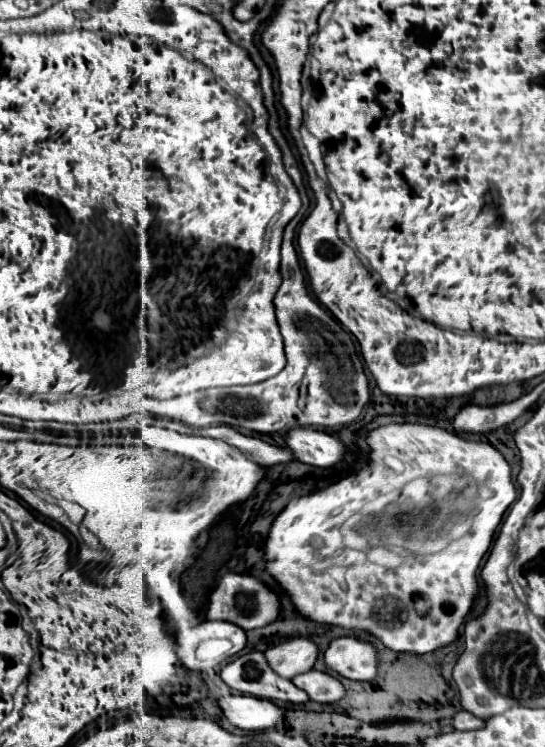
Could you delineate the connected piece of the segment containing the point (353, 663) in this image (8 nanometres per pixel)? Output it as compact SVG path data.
M353 637L333 639L323 653L323 661L329 669L345 679L371 681L377 675L377 653L367 641L357 641Z

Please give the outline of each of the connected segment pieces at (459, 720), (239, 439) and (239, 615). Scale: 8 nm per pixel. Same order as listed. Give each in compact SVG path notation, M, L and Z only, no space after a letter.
M459 711L459 713L455 713L455 715L453 715L451 725L453 725L453 729L457 729L457 731L465 731L465 729L481 727L481 725L483 725L483 721L481 721L481 719L477 719L475 715L469 715L467 711Z
M183 425L183 431L191 433L191 435L201 435L201 437L211 437L211 439L223 441L223 443L239 449L241 453L245 453L255 463L271 465L271 463L289 463L289 461L293 461L293 455L291 455L289 449L281 449L281 447L265 443L261 439L247 437L247 435L227 427L227 425L207 427L207 429L193 429L193 427L185 427Z
M227 573L219 579L217 587L209 595L209 605L207 605L205 619L209 619L209 621L213 621L213 619L229 621L229 623L233 623L233 625L237 625L245 631L251 631L251 629L259 629L259 627L265 627L265 625L273 623L277 619L279 611L281 611L279 595L275 591L271 591L261 581L257 581L249 575Z

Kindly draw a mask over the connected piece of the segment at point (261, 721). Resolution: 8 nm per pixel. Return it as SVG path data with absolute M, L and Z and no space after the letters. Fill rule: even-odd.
M227 695L217 703L227 721L245 731L271 729L283 719L283 713L275 703L251 695Z

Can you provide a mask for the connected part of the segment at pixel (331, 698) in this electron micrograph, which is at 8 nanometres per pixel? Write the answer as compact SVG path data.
M315 669L303 675L297 675L293 683L301 687L309 695L311 701L317 701L317 703L335 703L345 695L343 685L335 677L331 677L329 673L315 671Z

